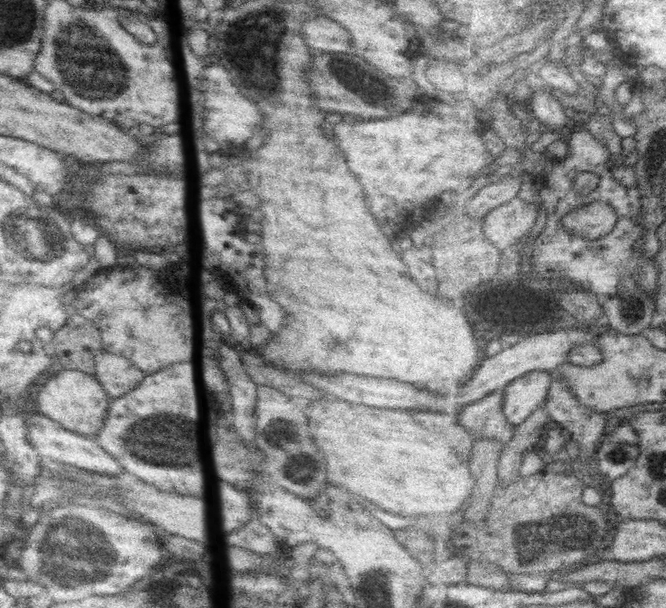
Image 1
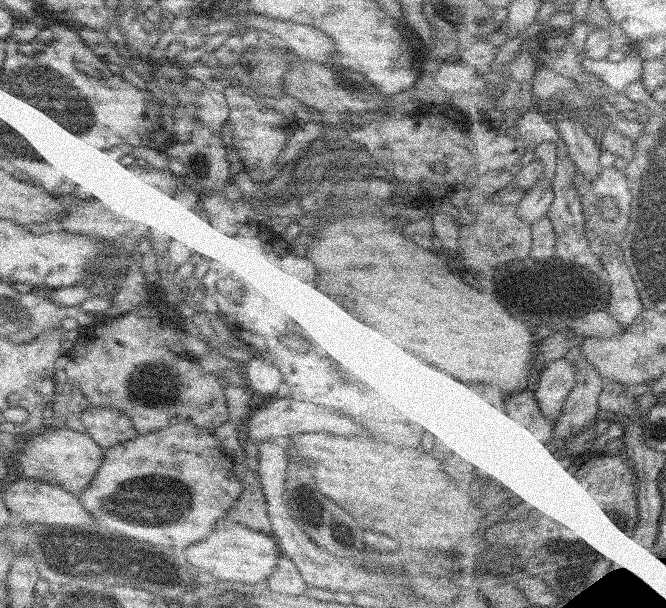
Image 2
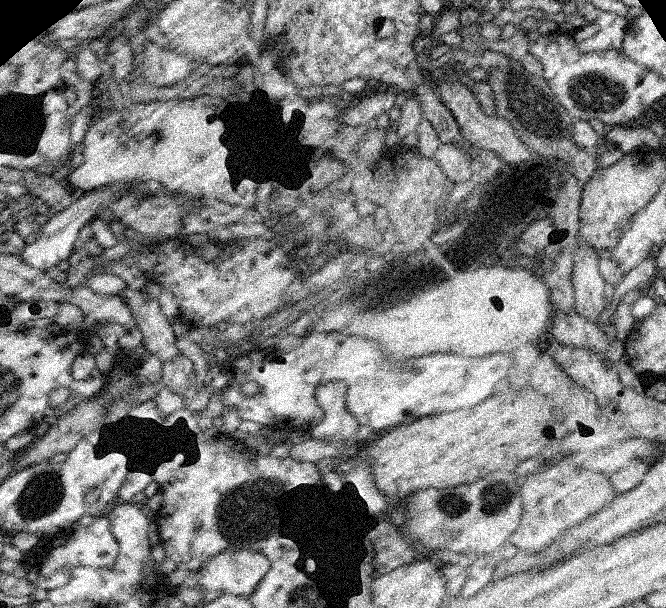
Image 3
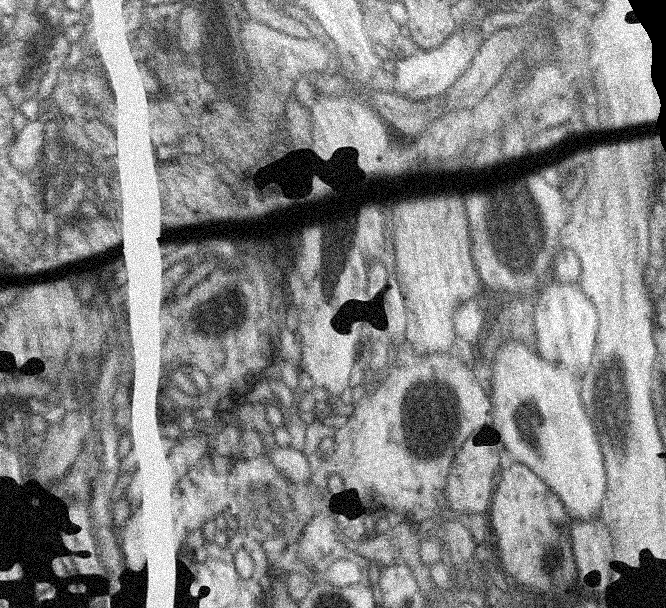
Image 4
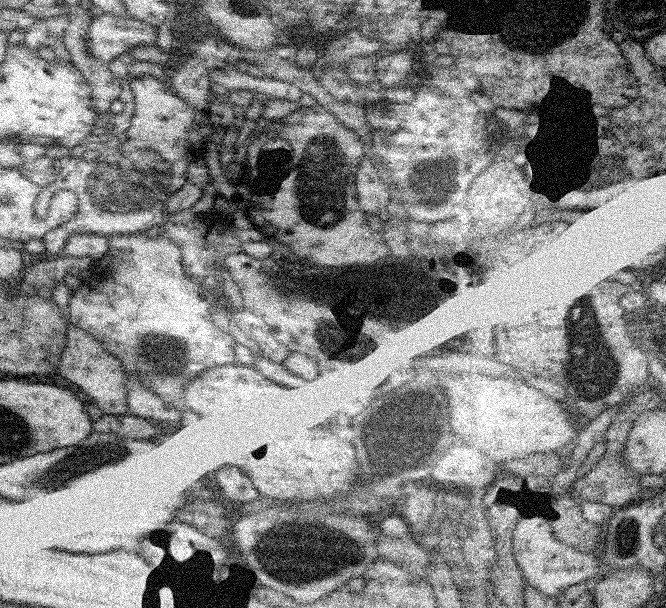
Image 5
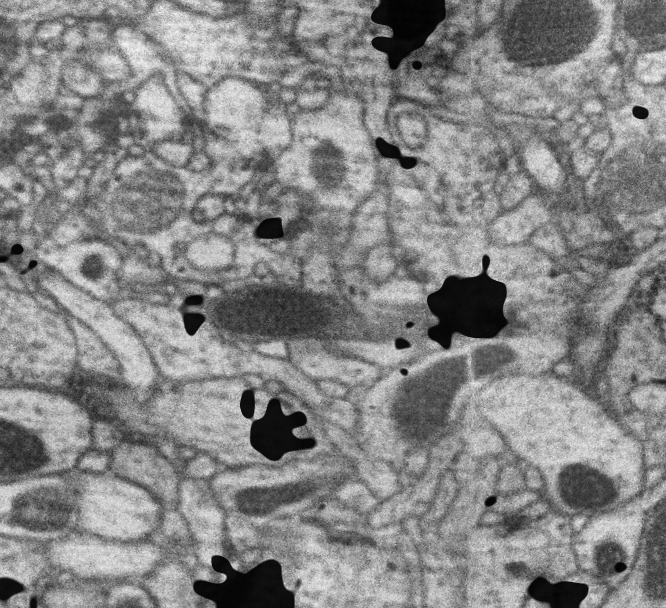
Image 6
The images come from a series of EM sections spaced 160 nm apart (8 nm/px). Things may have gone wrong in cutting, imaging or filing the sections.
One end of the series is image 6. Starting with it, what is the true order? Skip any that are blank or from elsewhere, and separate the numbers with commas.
6, 5, 4, 3, 2, 1

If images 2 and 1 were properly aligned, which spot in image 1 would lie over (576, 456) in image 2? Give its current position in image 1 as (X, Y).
(527, 474)

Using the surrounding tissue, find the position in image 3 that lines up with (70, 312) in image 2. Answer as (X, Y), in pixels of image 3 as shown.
(139, 506)

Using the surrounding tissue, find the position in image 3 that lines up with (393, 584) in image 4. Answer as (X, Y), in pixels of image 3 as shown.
(93, 538)

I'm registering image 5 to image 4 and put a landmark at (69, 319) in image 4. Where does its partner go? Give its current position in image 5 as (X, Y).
(368, 83)

